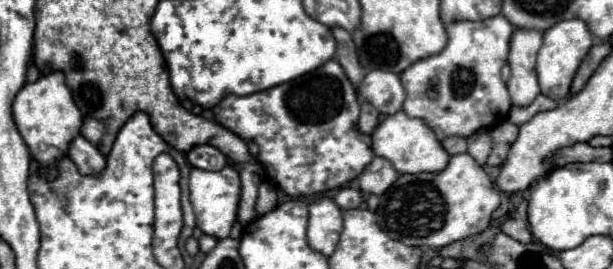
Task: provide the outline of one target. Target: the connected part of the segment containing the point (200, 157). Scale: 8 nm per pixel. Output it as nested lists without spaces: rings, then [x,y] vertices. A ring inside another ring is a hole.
[[[209,144],[195,146],[193,150],[189,150],[187,160],[191,162],[191,166],[201,170],[221,170],[227,164],[227,158],[215,146]]]

